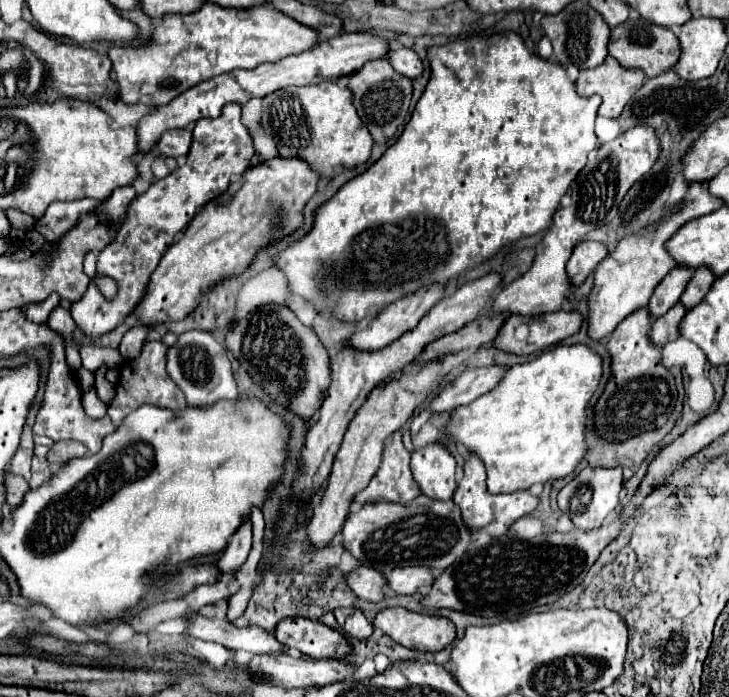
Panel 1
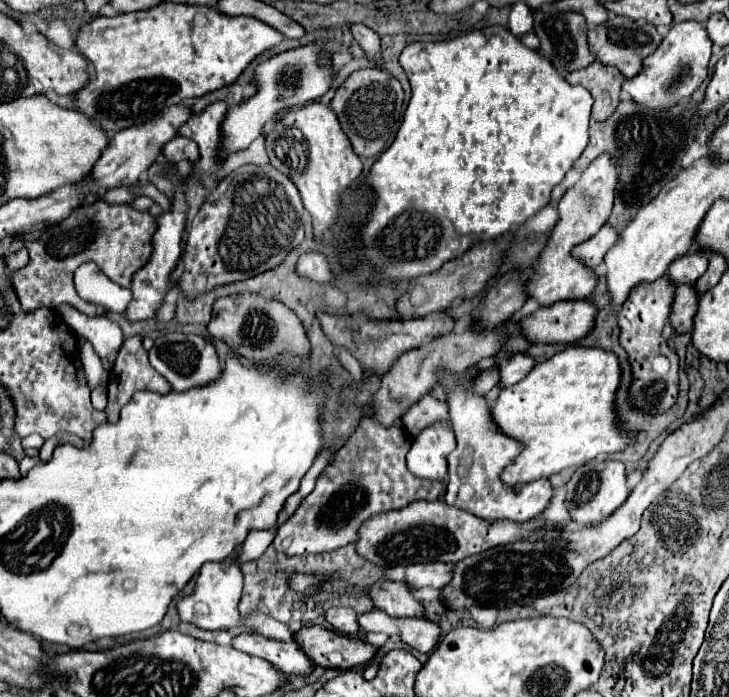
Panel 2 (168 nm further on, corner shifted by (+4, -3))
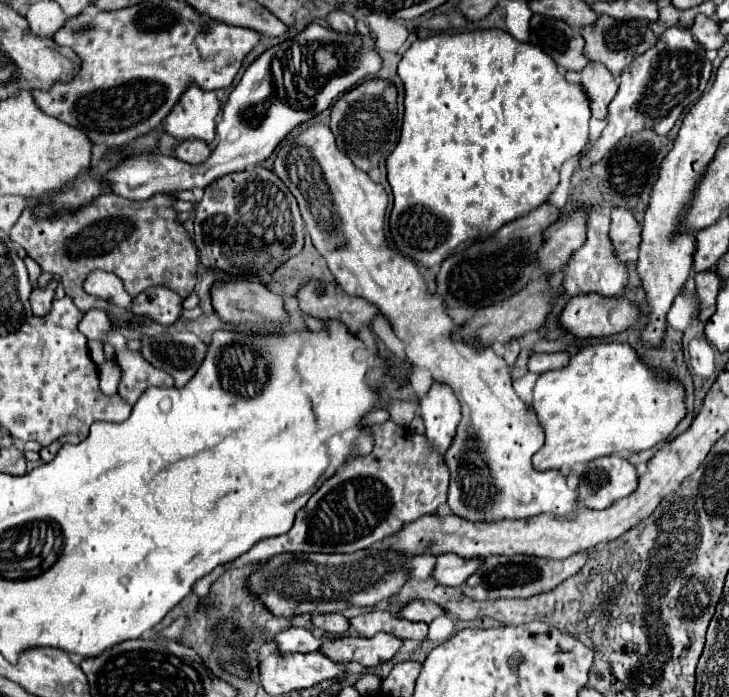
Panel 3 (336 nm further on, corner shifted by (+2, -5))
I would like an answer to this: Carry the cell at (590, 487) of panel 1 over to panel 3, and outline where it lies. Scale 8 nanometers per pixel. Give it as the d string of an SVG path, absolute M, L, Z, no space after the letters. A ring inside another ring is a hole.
M601 457L587 465L579 475L577 499L585 509L611 507L617 499L637 489L637 473L631 463L621 457Z

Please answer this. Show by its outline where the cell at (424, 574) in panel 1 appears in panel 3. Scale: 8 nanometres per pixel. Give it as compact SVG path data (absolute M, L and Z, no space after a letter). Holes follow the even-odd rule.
M441 555L437 557L435 569L431 573L431 577L445 587L459 587L461 583L465 583L465 579L469 575L473 575L473 571L477 571L477 567L481 565L481 559L461 559L457 555Z

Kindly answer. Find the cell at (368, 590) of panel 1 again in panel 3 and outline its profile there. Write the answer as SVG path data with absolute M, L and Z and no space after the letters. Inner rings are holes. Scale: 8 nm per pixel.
M413 599L409 601L405 607L401 607L401 617L409 619L409 621L423 621L423 623L431 623L435 617L443 615L445 611L433 603L433 601L423 601L423 599Z

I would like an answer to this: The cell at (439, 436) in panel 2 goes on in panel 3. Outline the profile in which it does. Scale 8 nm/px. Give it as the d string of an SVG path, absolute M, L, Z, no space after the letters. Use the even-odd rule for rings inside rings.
M433 383L431 391L421 397L419 411L425 423L425 437L429 445L439 455L445 455L461 421L461 407L453 391L449 391L449 387L441 383Z

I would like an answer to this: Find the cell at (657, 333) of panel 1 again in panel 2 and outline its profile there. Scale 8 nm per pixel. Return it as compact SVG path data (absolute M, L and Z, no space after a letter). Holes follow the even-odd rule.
M695 283L691 285L677 285L673 311L669 323L677 333L687 333L693 327L693 317L699 307L699 293L695 293Z

